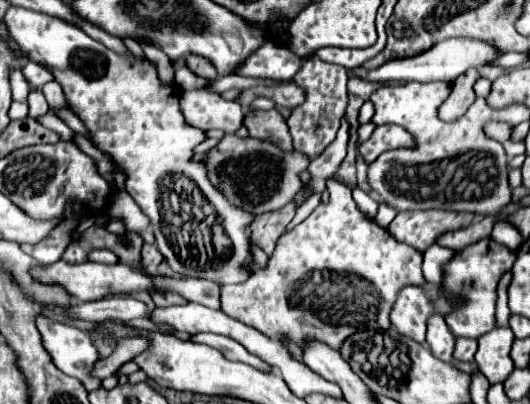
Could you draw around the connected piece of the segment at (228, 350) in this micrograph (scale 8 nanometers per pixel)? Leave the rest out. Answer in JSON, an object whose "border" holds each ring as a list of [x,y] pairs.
{"border":[[[200,333],[200,335],[192,335],[190,341],[194,343],[204,343],[210,345],[214,349],[218,349],[224,357],[228,357],[230,361],[242,361],[242,363],[250,363],[252,367],[264,369],[264,371],[272,371],[270,365],[266,365],[260,357],[254,357],[252,353],[248,353],[238,341],[224,337],[224,335],[214,335],[214,333]]]}

